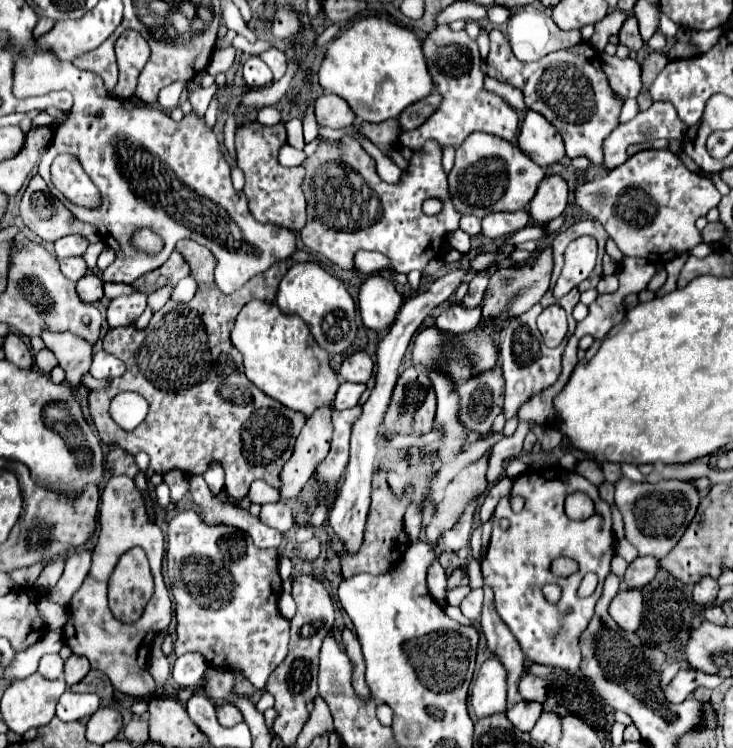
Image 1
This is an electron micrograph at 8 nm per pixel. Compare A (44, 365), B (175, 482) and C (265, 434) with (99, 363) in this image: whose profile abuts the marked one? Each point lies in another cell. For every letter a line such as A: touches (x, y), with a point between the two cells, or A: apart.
A: apart
B: apart
C: touches (119, 360)

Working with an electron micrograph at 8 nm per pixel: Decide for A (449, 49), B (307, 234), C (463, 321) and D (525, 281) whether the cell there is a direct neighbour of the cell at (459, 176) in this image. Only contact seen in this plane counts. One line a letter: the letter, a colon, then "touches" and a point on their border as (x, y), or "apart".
A: touches (485, 133)
B: touches (451, 197)
C: apart
D: apart

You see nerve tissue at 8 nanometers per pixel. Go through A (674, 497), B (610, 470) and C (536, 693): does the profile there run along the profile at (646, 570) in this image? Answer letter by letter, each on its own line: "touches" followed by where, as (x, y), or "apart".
A: touches (649, 555)
B: apart
C: apart

